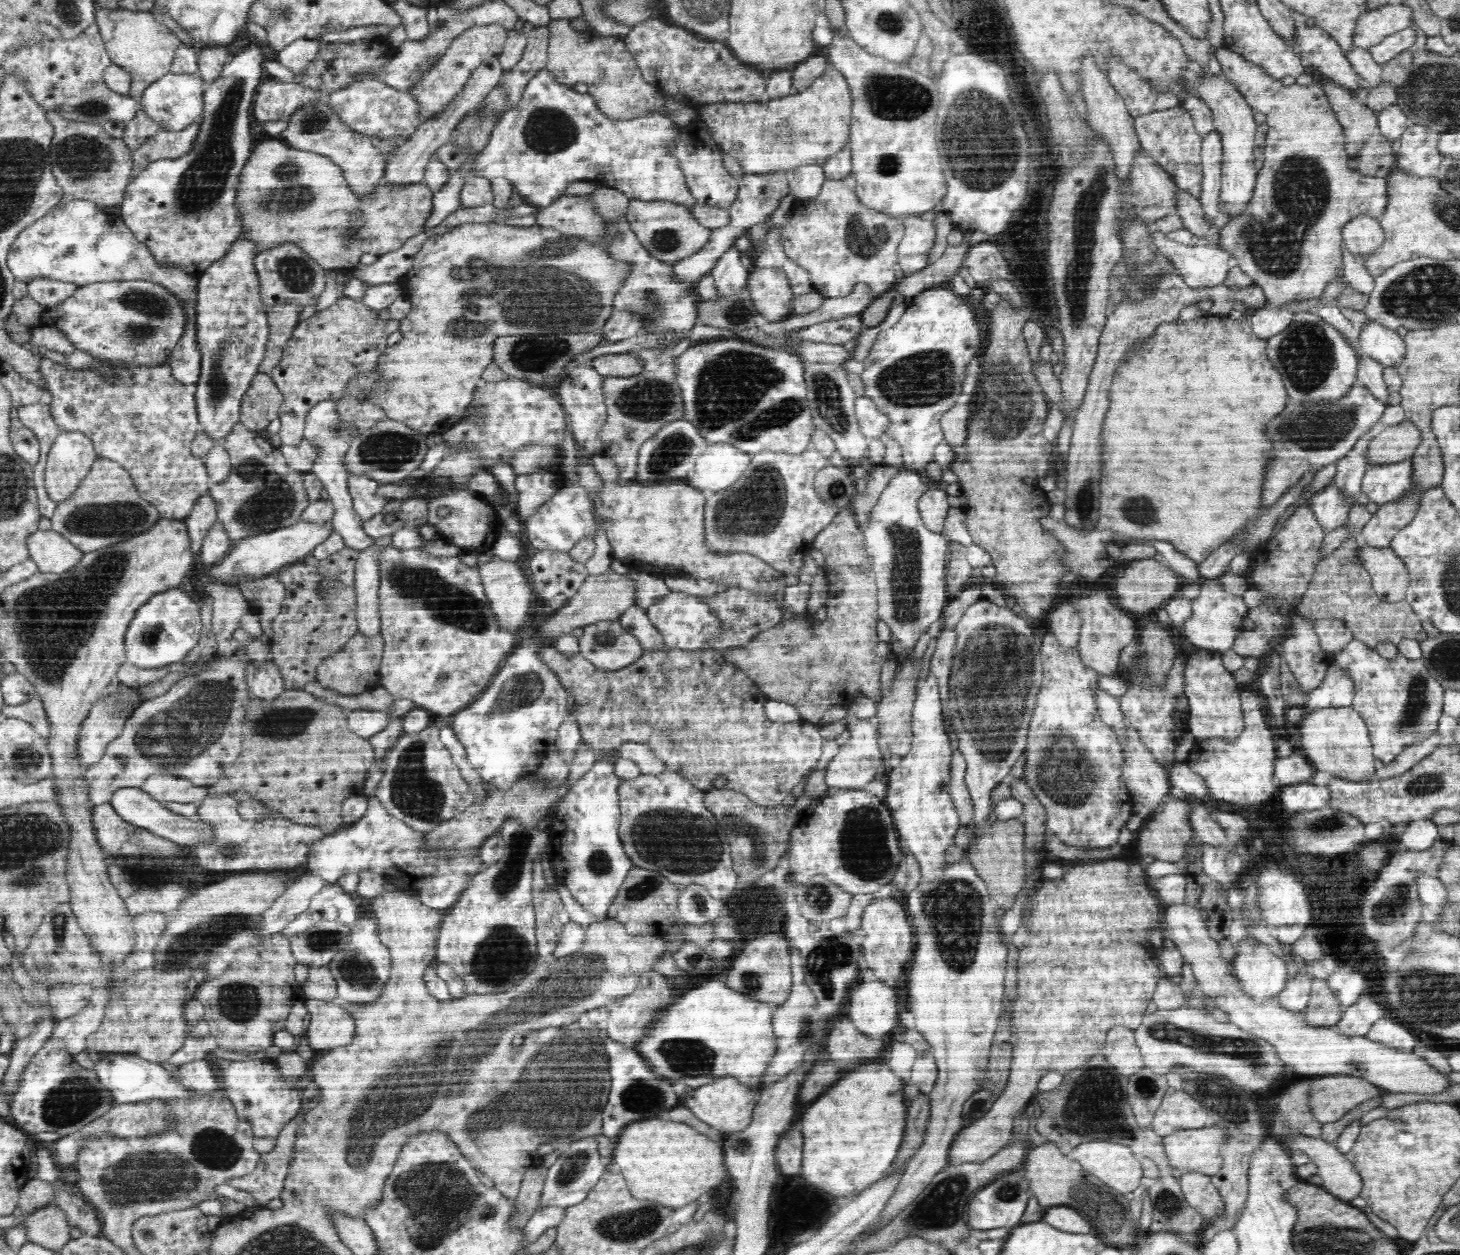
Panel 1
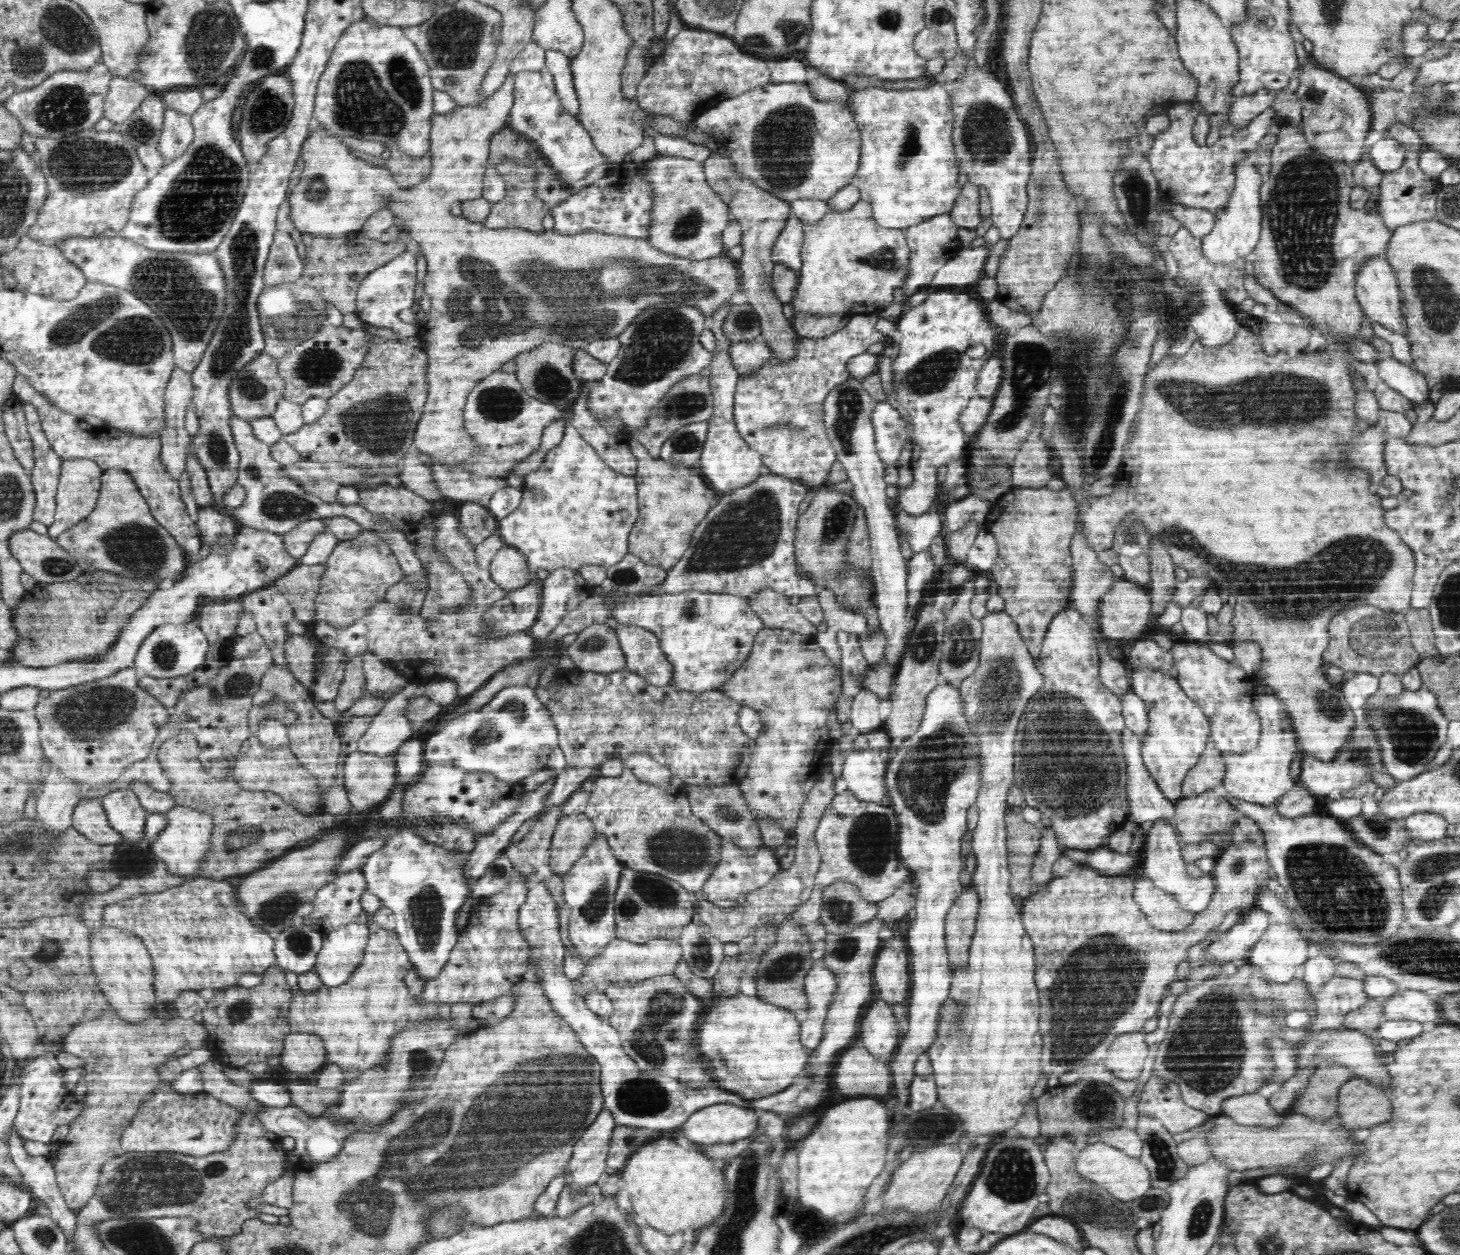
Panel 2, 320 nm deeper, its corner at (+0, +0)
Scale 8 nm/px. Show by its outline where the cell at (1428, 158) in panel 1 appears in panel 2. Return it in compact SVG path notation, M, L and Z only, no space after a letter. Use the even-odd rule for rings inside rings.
M1408 149L1404 165L1398 171L1383 174L1379 184L1380 196L1377 208L1380 209L1380 218L1388 230L1393 231L1398 226L1410 222L1422 222L1436 216L1436 193L1442 186L1438 178L1430 178L1420 170L1419 160L1422 151Z

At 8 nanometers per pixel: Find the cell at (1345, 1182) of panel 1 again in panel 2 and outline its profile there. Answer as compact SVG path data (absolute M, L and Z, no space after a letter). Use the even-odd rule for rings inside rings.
M1244 1094L1244 1096L1231 1096L1224 1100L1221 1114L1228 1114L1236 1120L1236 1124L1244 1126L1262 1126L1264 1128L1278 1128L1284 1124L1288 1114L1276 1114L1268 1100L1260 1094Z

